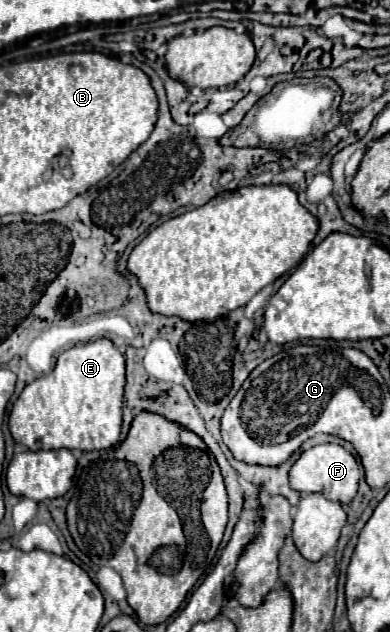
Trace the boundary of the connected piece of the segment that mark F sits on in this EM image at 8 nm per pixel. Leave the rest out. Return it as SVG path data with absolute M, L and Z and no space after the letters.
M325 443L325 445L315 445L307 451L301 451L297 461L289 469L289 485L297 493L321 493L329 501L337 503L349 503L355 493L357 493L357 483L363 477L363 469L359 461L345 451L341 445Z

